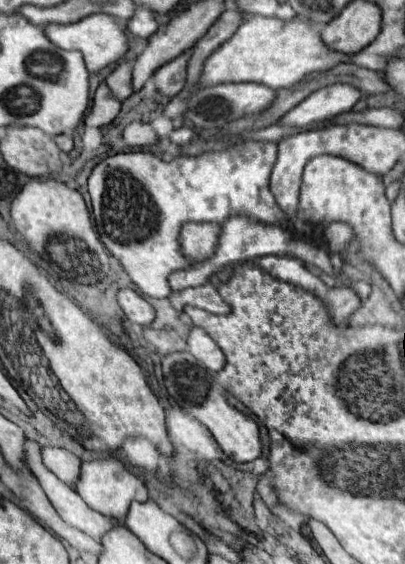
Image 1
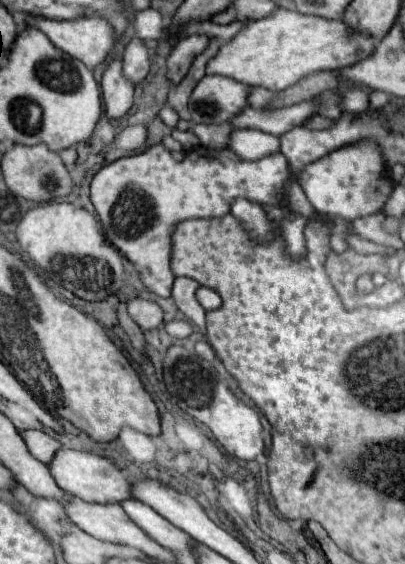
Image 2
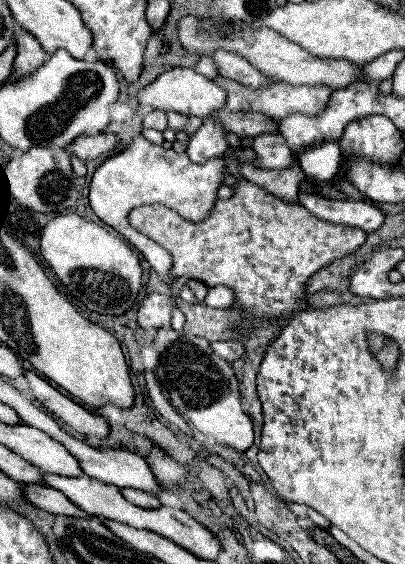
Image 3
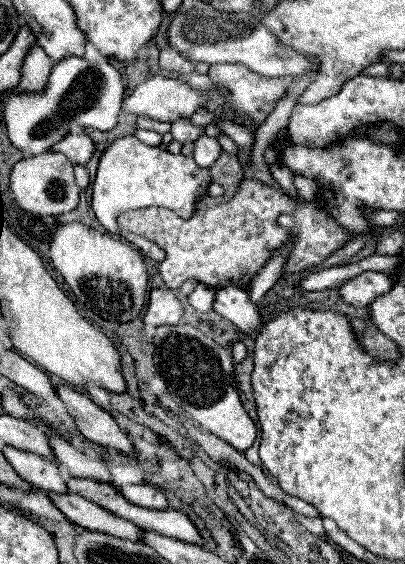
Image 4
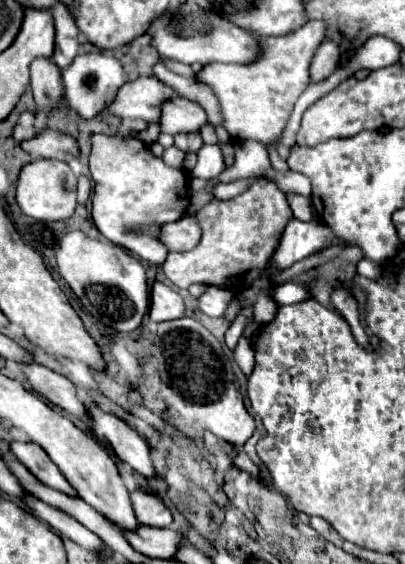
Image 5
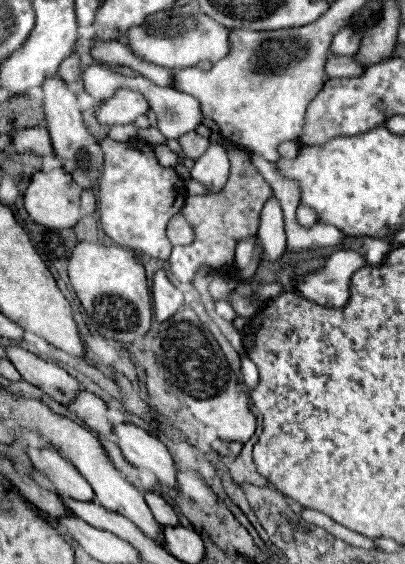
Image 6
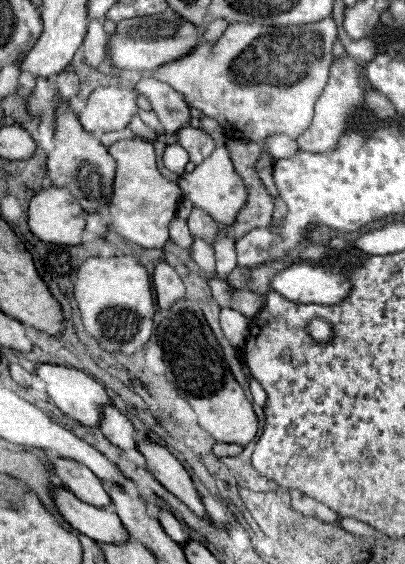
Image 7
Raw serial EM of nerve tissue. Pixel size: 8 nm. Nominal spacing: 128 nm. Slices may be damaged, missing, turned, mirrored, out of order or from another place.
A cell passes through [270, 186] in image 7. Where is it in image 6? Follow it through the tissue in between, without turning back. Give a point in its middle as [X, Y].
[272, 236]

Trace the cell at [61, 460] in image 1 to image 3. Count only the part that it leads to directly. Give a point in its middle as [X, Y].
[3, 413]

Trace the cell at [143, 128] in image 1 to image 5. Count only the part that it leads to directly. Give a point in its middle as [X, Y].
[50, 146]

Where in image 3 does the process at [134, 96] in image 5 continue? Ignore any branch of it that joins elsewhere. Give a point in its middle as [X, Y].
[182, 91]

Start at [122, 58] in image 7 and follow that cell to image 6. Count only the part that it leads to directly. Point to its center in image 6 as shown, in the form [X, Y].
[179, 38]

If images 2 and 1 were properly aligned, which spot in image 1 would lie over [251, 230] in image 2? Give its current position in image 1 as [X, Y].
[245, 237]

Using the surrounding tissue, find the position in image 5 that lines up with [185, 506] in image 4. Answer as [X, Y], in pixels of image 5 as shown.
[185, 511]

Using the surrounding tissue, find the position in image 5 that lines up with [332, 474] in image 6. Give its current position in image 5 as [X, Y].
[329, 476]

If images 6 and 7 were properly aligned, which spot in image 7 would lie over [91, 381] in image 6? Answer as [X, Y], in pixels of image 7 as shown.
[90, 381]

